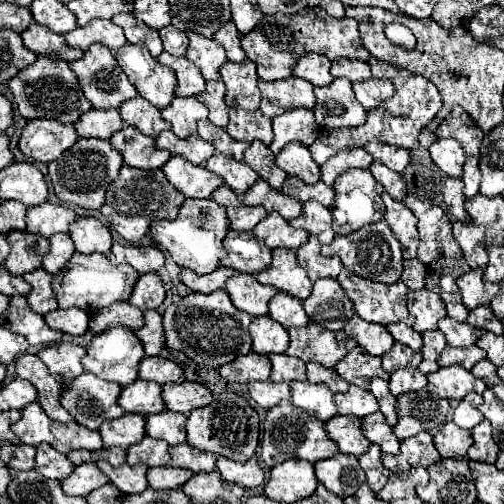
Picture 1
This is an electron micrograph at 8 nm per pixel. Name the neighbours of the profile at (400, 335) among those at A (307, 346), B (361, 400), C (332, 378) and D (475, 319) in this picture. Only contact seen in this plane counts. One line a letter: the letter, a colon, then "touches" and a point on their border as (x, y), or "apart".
A: apart
B: apart
C: apart
D: apart

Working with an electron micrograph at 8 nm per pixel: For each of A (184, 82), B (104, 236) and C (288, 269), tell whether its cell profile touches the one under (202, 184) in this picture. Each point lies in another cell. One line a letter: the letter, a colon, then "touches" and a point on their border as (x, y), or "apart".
A: apart
B: apart
C: apart

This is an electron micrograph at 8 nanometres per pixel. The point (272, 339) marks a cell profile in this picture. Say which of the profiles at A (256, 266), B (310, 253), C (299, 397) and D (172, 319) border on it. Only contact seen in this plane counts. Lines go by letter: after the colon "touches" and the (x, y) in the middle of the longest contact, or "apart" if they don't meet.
A: apart
B: apart
C: apart
D: touches (250, 334)

